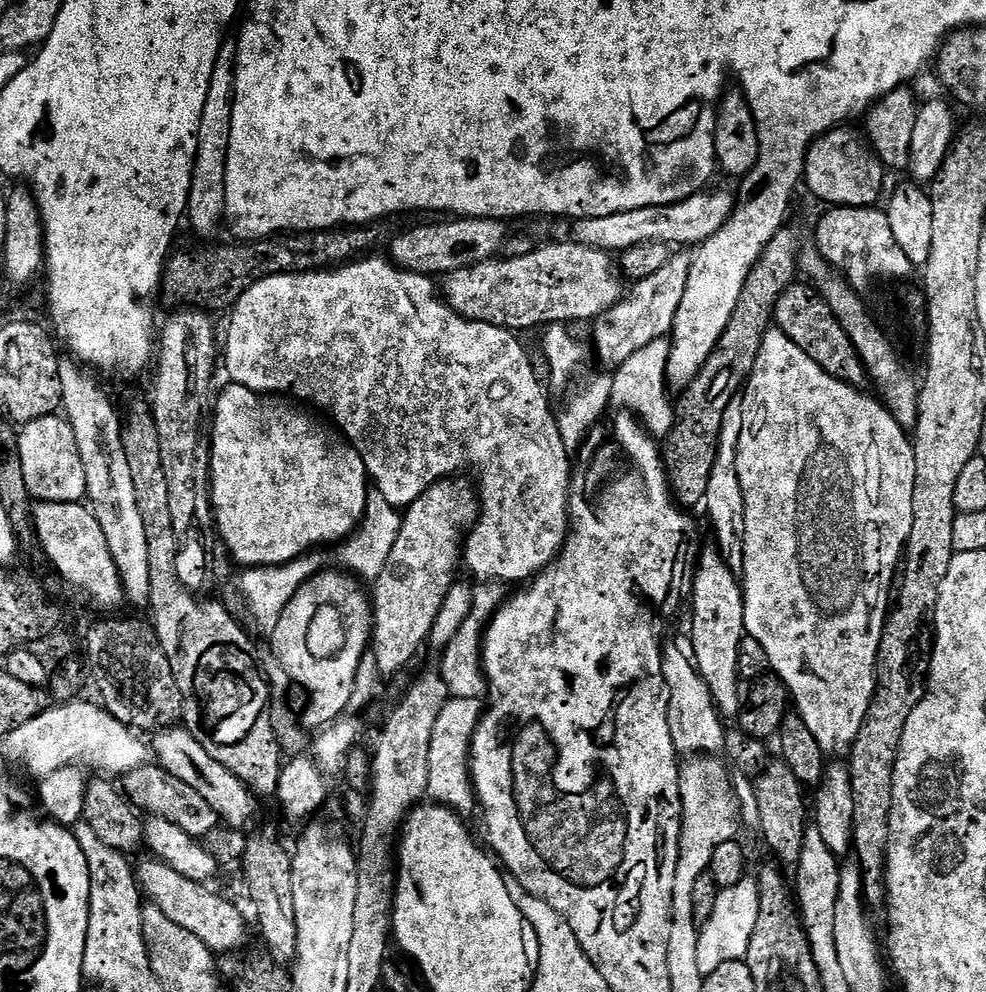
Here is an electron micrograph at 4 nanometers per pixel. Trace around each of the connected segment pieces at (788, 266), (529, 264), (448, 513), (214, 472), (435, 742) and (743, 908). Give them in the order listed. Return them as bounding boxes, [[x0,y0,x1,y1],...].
[[662,226,801,510],[442,244,626,334],[370,478,479,674],[210,383,370,568],[427,697,484,817],[698,878,761,976]]

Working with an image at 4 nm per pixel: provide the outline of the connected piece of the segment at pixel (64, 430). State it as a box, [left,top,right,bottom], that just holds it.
[16,415,88,504]

